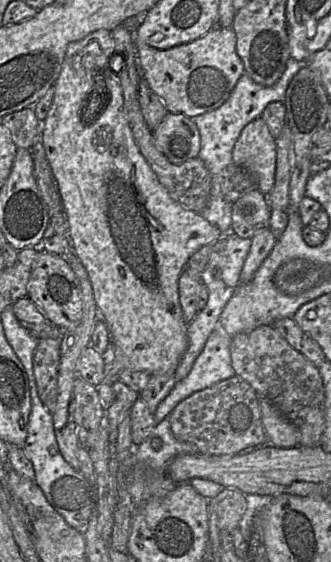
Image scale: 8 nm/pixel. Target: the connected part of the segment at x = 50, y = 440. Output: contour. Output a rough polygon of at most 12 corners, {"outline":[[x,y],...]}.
{"outline":[[35,380],[22,445],[47,501],[82,534],[92,485],[61,455]]}

